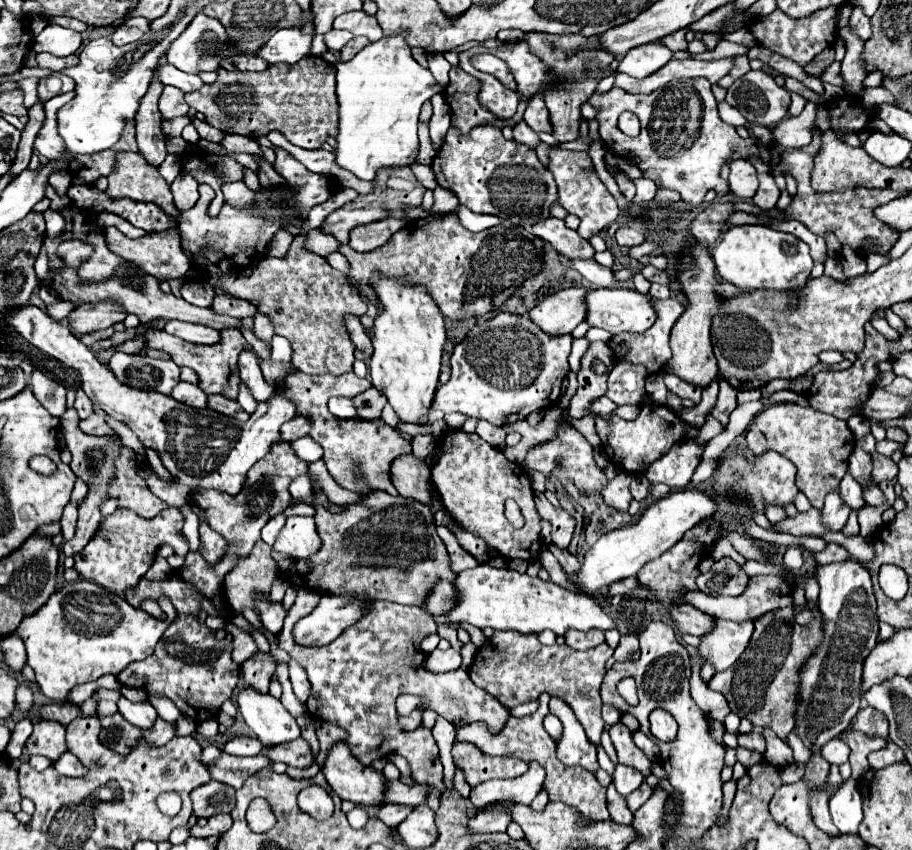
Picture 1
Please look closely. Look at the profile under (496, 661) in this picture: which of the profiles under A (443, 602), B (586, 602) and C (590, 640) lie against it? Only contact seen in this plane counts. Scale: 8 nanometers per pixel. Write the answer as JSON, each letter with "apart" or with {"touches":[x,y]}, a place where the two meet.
{"A":"apart","B":{"touches":[516,631]},"C":{"touches":[584,649]}}

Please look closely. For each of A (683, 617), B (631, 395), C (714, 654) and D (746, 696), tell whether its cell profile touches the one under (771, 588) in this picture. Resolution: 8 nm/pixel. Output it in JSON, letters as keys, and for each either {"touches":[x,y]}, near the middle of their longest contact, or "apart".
{"A":{"touches":[701,609]},"B":"apart","C":{"touches":[735,621]},"D":{"touches":[772,611]}}

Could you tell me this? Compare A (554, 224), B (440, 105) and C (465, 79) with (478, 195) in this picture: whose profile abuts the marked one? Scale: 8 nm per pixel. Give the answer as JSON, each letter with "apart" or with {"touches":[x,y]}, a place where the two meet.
{"A":{"touches":[539,220]},"B":{"touches":[443,138]},"C":{"touches":[474,127]}}

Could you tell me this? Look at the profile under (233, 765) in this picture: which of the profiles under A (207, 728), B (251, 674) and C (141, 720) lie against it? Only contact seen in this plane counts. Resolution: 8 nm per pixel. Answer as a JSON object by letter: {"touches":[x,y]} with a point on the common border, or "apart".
{"A":"apart","B":"apart","C":"apart"}

